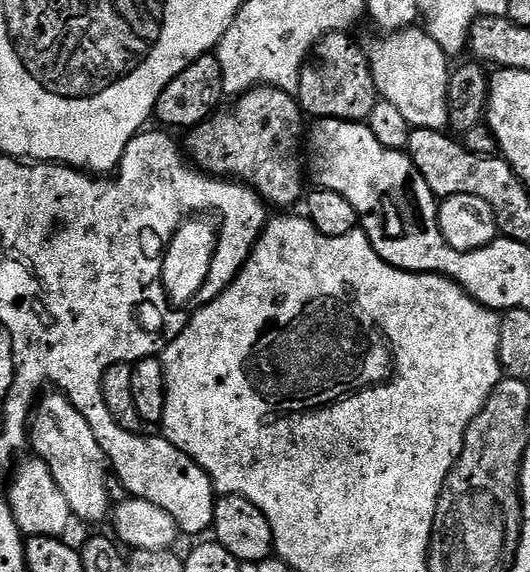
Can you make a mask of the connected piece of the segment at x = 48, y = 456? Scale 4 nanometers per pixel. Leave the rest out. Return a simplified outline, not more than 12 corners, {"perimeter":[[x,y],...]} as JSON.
{"perimeter":[[62,393],[34,408],[30,446],[78,522],[113,510],[107,455]]}

